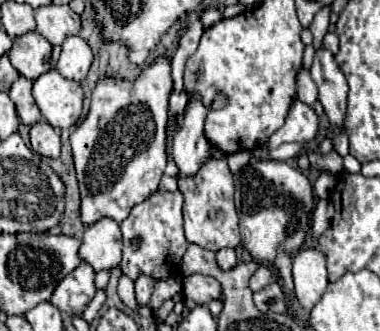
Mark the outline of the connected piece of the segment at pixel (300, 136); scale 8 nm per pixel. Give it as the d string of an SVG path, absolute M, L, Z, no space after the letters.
M295 99L287 113L285 125L277 129L261 147L267 147L271 151L283 143L309 143L317 135L317 125L319 125L319 119L315 111L309 105Z

